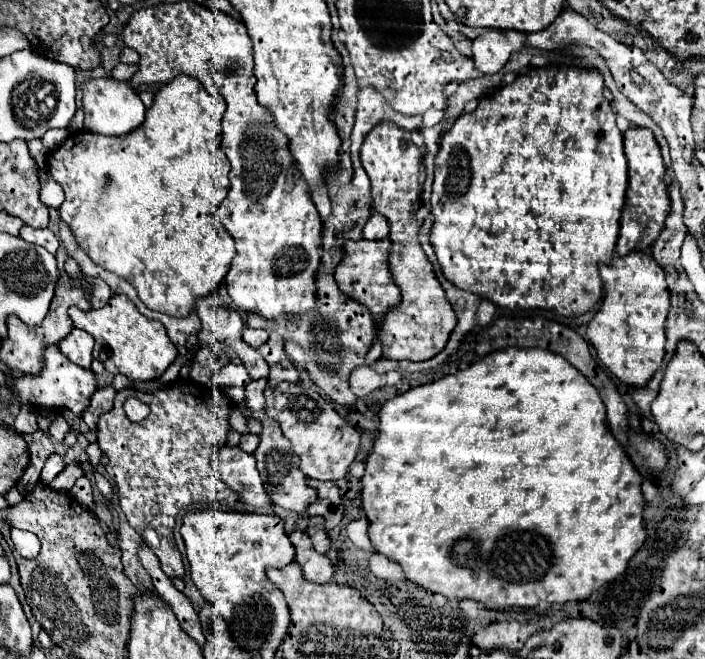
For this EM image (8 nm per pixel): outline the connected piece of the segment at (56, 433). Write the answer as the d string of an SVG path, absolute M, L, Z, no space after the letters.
M57 416L49 428L49 434L58 441L62 441L70 430L69 424L62 416Z

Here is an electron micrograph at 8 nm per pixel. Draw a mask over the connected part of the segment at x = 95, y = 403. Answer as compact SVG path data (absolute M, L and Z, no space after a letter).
M112 385L100 387L100 389L92 395L92 401L90 401L88 409L86 409L86 411L84 411L84 415L82 415L84 423L86 423L92 431L96 431L96 423L98 423L100 413L104 413L104 411L110 411L110 409L112 409L114 397L116 397L116 389L114 389Z

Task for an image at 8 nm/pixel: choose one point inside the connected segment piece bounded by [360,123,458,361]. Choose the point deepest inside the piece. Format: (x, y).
(418, 328)

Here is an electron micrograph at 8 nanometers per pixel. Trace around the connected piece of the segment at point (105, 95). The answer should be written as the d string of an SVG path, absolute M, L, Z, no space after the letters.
M90 79L82 87L84 87L84 111L86 111L84 129L86 131L120 137L136 131L144 123L146 107L140 101L138 93L128 87L128 83L120 83L114 79Z

